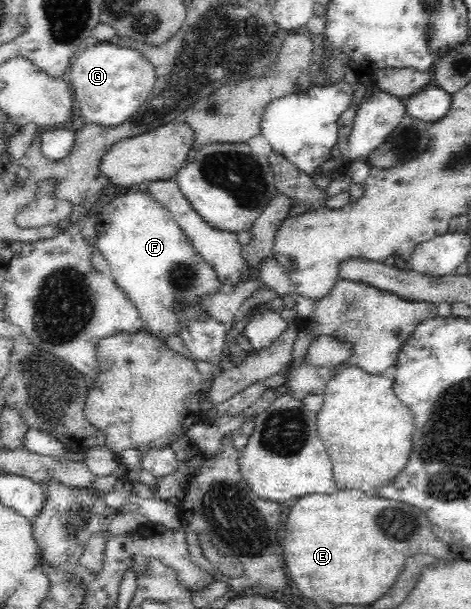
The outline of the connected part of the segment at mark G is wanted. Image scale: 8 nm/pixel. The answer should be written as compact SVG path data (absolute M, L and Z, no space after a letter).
M88 42L72 58L71 65L70 77L78 104L79 124L90 122L102 127L118 127L146 103L157 82L155 67L144 54L123 44Z

